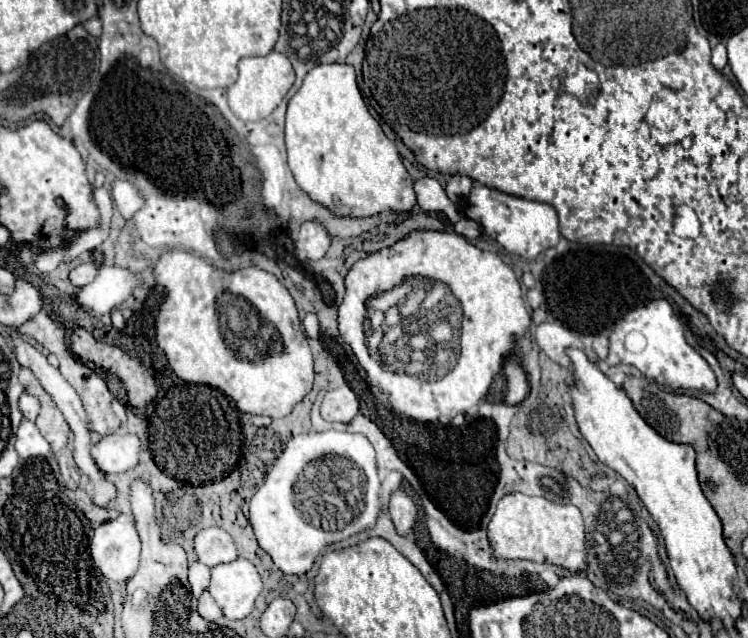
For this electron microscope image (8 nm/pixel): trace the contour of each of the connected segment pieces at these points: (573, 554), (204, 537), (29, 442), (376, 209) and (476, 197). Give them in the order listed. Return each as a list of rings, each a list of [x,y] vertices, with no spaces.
[[[509,493],[505,495],[497,511],[489,523],[489,543],[495,559],[527,559],[535,563],[551,563],[571,573],[583,571],[587,567],[587,549],[585,549],[585,531],[583,531],[583,517],[575,505],[561,505],[551,503],[543,497],[529,497],[525,493]]]
[[[219,527],[201,529],[195,537],[195,551],[199,555],[199,561],[209,567],[231,563],[237,559],[237,547],[233,537]]]
[[[23,419],[19,431],[17,431],[17,441],[15,441],[15,451],[19,455],[21,463],[29,462],[29,459],[41,459],[41,457],[53,457],[53,451],[47,443],[47,439],[39,433],[37,425]]]
[[[347,63],[317,65],[307,73],[301,89],[291,97],[287,105],[285,145],[289,155],[289,167],[301,191],[311,201],[327,207],[337,217],[359,219],[379,215],[383,211],[409,213],[417,203],[413,179],[407,173],[393,141],[385,137],[381,125],[369,115],[355,81],[355,69]]]
[[[475,183],[473,189],[469,191],[463,213],[465,213],[465,217],[477,221],[485,235],[495,239],[509,253],[515,253],[523,259],[535,259],[539,253],[547,251],[549,247],[555,247],[561,239],[557,213],[551,205],[511,197],[511,195],[505,195],[499,191],[491,191],[491,189],[483,187],[481,183]]]

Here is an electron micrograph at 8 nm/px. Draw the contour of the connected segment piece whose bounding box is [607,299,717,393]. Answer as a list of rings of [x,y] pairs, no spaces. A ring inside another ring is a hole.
[[[651,299],[651,301],[647,301],[647,305],[639,305],[635,309],[627,311],[619,321],[615,321],[613,331],[609,333],[607,365],[633,365],[645,377],[649,377],[655,383],[665,385],[673,391],[715,393],[715,389],[717,389],[717,377],[715,377],[711,365],[685,341],[683,325],[667,299]],[[631,331],[639,331],[647,339],[645,349],[639,353],[631,353],[623,347],[623,341],[625,341],[627,333],[631,333]]]

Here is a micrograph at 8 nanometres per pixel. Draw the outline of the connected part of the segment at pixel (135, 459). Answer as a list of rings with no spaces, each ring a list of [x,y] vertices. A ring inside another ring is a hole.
[[[111,433],[91,447],[91,457],[103,473],[123,473],[139,463],[139,439],[131,433]]]

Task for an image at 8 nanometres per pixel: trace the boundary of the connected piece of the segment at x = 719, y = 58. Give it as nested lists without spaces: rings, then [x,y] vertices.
[[[719,43],[719,45],[713,49],[711,65],[713,65],[717,71],[723,71],[723,67],[727,65],[727,49],[725,49],[723,43]]]

